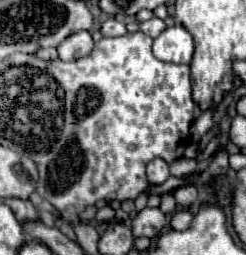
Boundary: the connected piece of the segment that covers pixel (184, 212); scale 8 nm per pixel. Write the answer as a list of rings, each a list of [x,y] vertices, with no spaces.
[[[178,209],[178,211],[172,215],[172,229],[184,231],[184,229],[188,229],[190,221],[192,221],[192,213],[190,213],[188,209]]]

